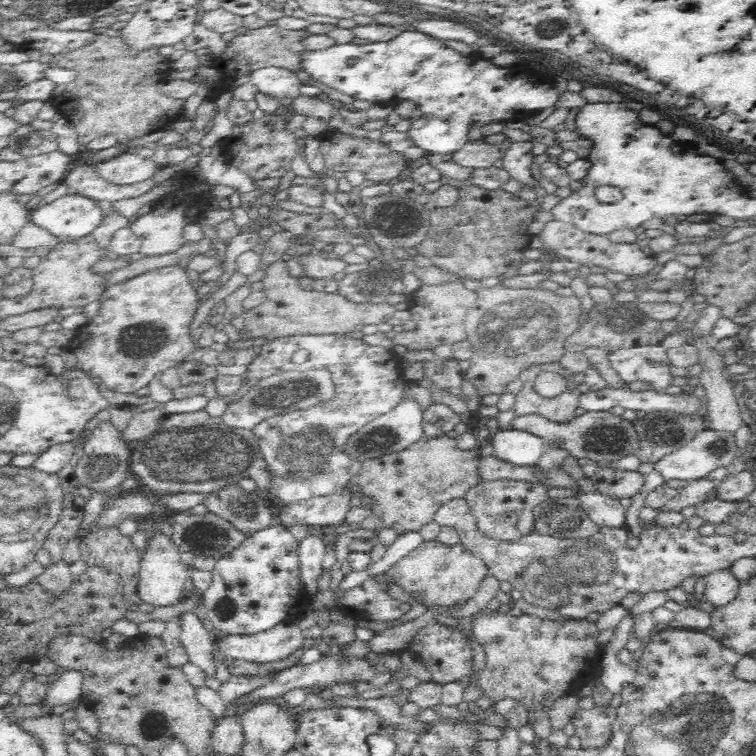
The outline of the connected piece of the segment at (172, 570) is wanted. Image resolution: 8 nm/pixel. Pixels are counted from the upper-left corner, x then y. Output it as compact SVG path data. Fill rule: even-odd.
M155 532L154 538L148 539L148 550L146 550L146 556L142 556L138 576L137 591L142 602L159 607L172 606L182 600L182 590L189 584L190 566L182 563L180 553L170 538L159 532Z

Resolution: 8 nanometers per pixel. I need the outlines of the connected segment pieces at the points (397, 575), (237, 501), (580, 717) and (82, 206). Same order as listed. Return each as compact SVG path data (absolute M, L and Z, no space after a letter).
M438 541L423 543L390 566L390 576L396 586L424 605L434 604L436 609L448 609L455 602L466 601L474 595L478 584L488 574L484 559L462 543L448 546Z
M244 478L237 485L210 493L203 503L208 512L222 517L246 537L274 524L275 515L266 506L254 480Z
M596 706L588 710L574 710L568 718L575 735L582 742L582 748L600 748L612 736L612 724L617 717L617 708L612 706Z
M72 190L52 202L34 206L28 216L65 243L73 242L93 235L103 226L104 208L100 201Z

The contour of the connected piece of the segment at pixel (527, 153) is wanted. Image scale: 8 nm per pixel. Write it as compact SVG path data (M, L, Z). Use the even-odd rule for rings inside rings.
M517 135L513 137L512 144L503 154L503 169L509 174L509 178L514 178L523 184L533 182L530 165L535 155L532 153L532 148L534 148L532 141L522 141Z

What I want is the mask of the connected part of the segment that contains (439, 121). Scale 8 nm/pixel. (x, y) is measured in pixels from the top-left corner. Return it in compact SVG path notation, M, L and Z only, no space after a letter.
M412 30L388 42L362 46L338 43L330 47L307 52L305 70L309 76L354 100L372 104L388 104L390 98L412 100L421 115L411 121L407 133L424 153L450 157L452 152L466 146L472 128L492 122L522 121L552 107L558 100L558 92L546 80L520 74L518 68L504 74L504 68L492 64L492 59L464 56L458 50L446 48L442 40Z

